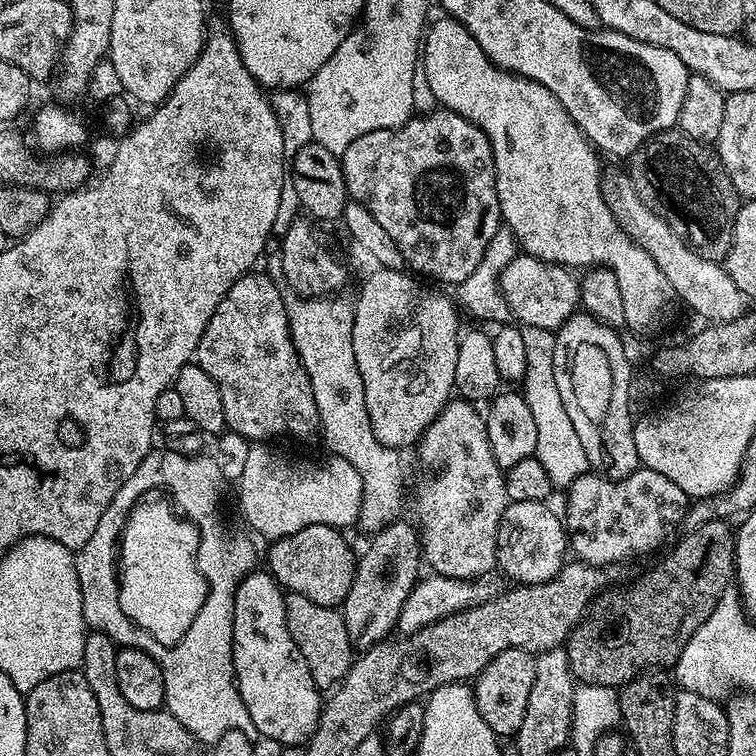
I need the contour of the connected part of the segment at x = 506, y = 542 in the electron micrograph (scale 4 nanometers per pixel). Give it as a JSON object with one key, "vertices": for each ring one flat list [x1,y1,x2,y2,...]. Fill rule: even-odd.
{"vertices":[[513,500,500,516,498,538,496,539,496,563,512,582,520,584,541,584,552,580,566,563,570,545,566,524,559,515,548,509,547,503,518,502]]}

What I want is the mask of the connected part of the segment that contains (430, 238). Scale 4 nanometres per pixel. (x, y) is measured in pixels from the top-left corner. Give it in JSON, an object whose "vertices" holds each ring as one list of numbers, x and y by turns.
{"vertices":[[442,107,407,120,401,128,362,134,362,138,354,138,342,153,349,197,364,206,394,238,405,265,421,277,429,276,424,277,429,281,441,280,452,286,466,282,478,270,490,238,502,227,493,162,492,144,484,131]]}

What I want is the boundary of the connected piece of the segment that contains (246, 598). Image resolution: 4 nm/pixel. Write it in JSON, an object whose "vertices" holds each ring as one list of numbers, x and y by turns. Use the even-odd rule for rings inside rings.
{"vertices":[[253,570,235,585,236,598,233,610,233,668,236,686,242,701,250,712,257,733,265,740,279,740,285,746,300,746,316,731,320,721,322,692,317,688,310,670,300,658,300,651,290,638,286,626,285,589,267,570]]}

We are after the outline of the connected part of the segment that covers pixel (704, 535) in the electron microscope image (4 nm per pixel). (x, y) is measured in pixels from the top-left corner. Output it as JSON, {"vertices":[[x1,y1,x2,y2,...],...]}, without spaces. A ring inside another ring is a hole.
{"vertices":[[715,520,685,531,685,536,629,588,613,587,596,597,590,611,566,641,568,665,580,684,619,689,641,672,671,669,671,664,683,657,686,642,690,642,690,638,704,625,706,618,714,614,714,606,718,606,722,594,733,583,736,541,733,529,728,527,725,521]]}

